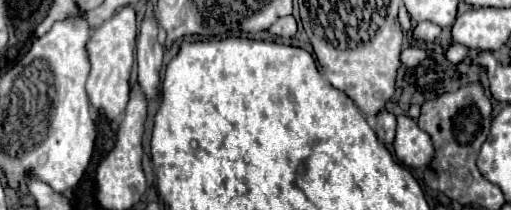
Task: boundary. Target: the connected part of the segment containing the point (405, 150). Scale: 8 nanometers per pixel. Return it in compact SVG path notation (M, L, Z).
M398 115L398 129L394 137L394 153L402 165L426 167L434 159L434 143L412 117Z

